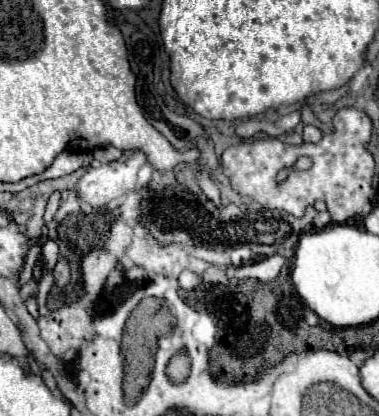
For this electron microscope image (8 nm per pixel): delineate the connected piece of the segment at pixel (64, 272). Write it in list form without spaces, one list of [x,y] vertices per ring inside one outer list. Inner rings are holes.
[[[58,257],[58,263],[52,269],[52,277],[56,287],[66,287],[70,283],[70,263],[66,257]]]

